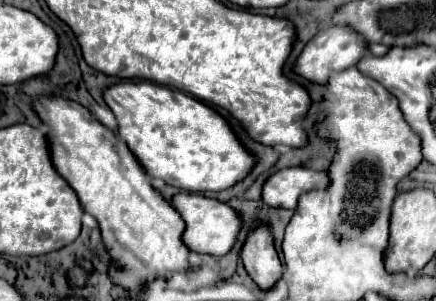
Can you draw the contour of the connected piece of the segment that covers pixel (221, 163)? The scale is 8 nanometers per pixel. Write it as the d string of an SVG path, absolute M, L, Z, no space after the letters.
M130 81L106 87L104 101L116 117L118 137L126 141L130 153L138 159L142 169L150 177L160 177L172 187L182 191L222 191L244 179L256 163L256 159L242 147L224 117L182 91L160 87L158 83L148 81Z

